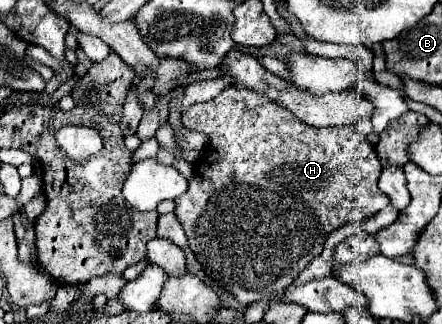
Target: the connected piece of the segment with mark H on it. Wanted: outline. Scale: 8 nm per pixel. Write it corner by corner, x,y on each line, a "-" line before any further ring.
228,87
210,101
194,103
181,120
188,129
204,133
208,145
194,163
188,191
176,199
174,213
206,273
228,289
242,307
288,287
322,253
324,241
334,229
368,219
388,205
388,197
378,189
380,161
368,135
360,133
356,125
318,129
268,101
268,97
240,87

